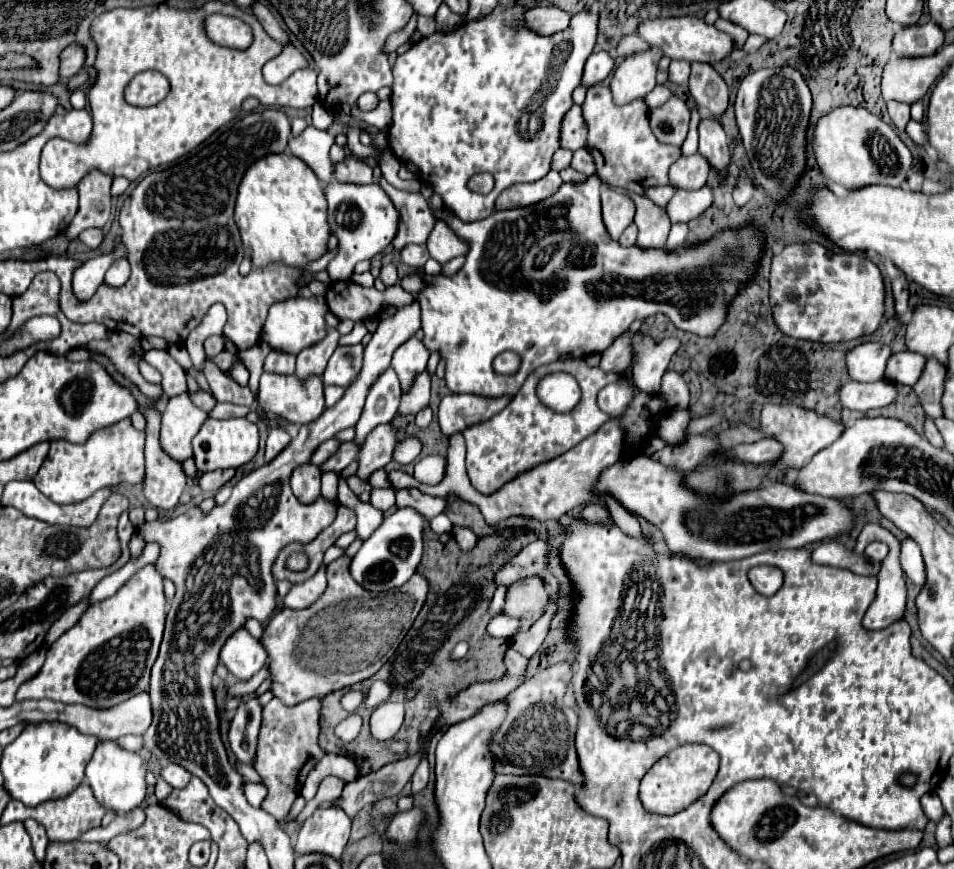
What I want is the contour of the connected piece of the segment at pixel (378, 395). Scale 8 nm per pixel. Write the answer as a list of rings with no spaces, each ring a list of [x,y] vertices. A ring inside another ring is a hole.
[[[389,367],[375,379],[375,383],[371,385],[371,389],[367,393],[367,401],[365,401],[361,419],[355,425],[355,429],[357,429],[355,443],[363,441],[367,437],[367,433],[373,427],[377,427],[379,423],[391,423],[397,415],[399,401],[401,401],[399,379],[397,379],[395,371]]]

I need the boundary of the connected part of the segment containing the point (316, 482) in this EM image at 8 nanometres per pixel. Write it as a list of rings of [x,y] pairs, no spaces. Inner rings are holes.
[[[307,463],[297,467],[297,471],[293,471],[291,475],[291,489],[293,495],[301,501],[301,503],[315,503],[321,497],[321,469]]]

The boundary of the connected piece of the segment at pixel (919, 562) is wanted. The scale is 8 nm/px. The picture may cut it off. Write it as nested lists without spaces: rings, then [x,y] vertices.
[[[903,537],[901,541],[901,555],[899,555],[899,561],[901,561],[901,569],[903,573],[915,583],[915,585],[923,585],[925,583],[925,565],[923,565],[923,557],[921,557],[921,551],[917,547],[917,543],[911,539],[911,537]]]

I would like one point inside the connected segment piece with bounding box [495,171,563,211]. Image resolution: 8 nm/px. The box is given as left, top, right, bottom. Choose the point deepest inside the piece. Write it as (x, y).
(522, 195)

